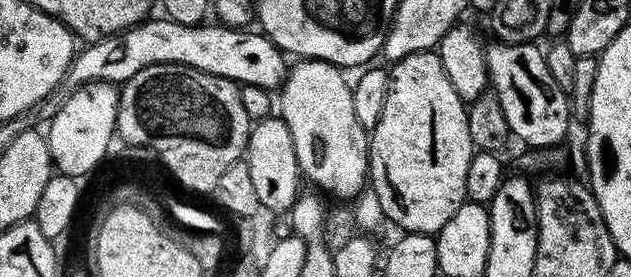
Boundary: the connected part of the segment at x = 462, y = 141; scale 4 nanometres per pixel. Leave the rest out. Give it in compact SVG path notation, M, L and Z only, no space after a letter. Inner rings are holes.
M438 51L411 53L390 65L385 110L381 110L377 126L369 132L369 187L377 192L388 221L403 228L399 230L404 233L438 233L467 200L465 174L469 174L473 155L467 118L465 101L453 90Z

